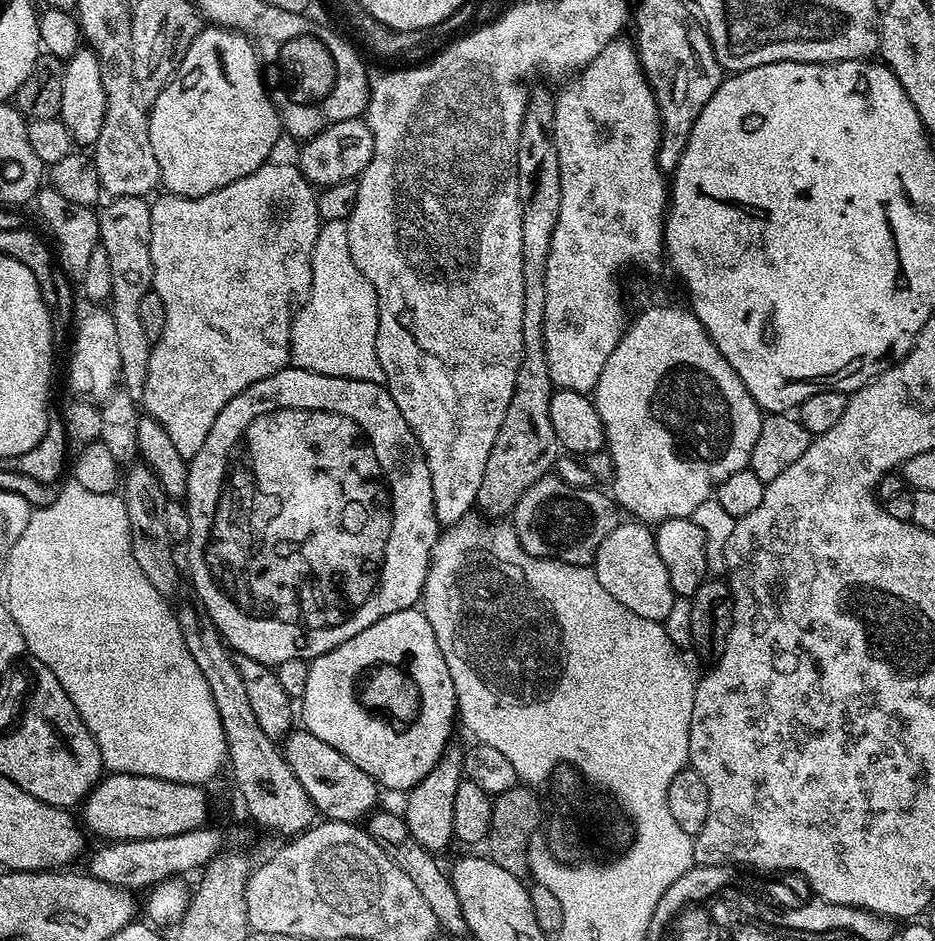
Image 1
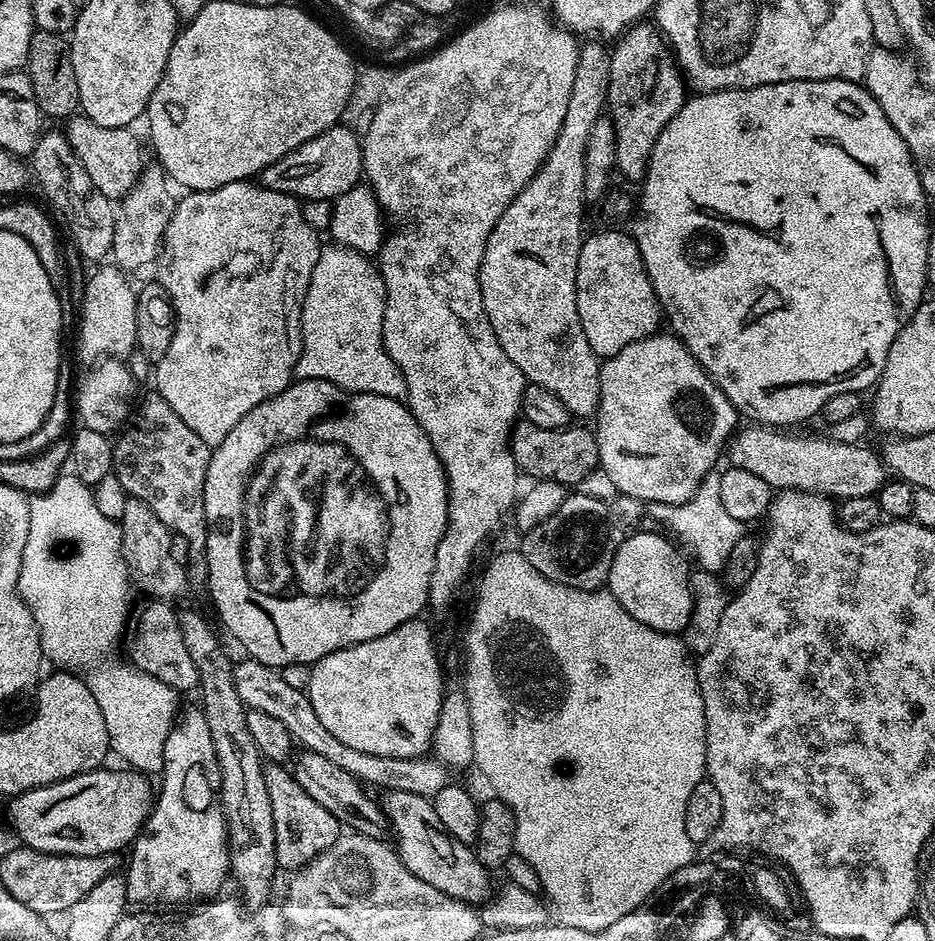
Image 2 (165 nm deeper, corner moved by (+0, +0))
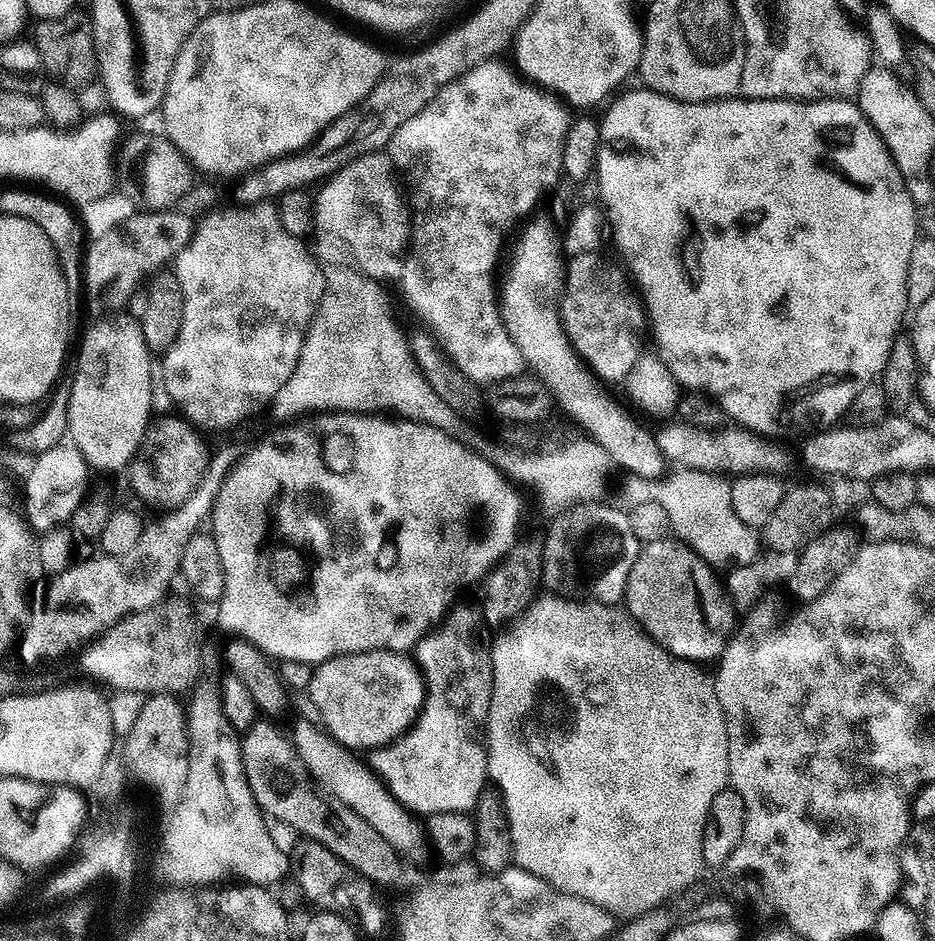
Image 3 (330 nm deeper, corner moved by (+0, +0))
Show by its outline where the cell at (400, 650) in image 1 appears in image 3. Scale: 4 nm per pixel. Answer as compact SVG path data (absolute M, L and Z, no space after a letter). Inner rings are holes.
M355 652L330 658L314 669L307 692L318 706L328 735L347 748L375 750L392 743L415 725L424 707L424 673L408 652Z

